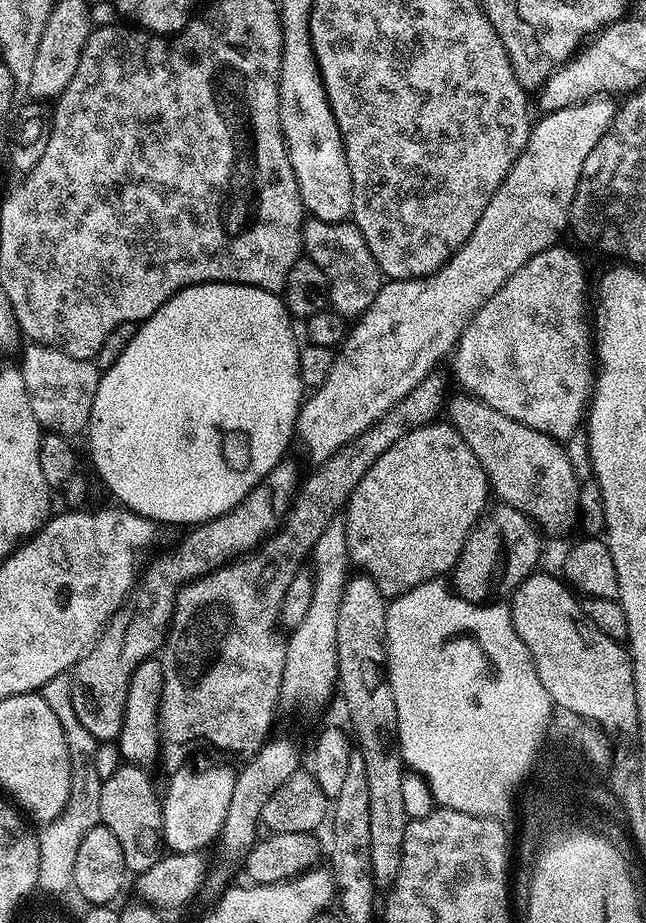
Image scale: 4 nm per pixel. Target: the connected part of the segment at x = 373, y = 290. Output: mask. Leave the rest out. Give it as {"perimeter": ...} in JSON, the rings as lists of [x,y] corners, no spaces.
{"perimeter":[[[313,218],[304,221],[303,255],[326,274],[331,307],[345,318],[359,318],[374,302],[382,283],[378,262],[370,254],[366,240],[352,222],[338,223]]]}

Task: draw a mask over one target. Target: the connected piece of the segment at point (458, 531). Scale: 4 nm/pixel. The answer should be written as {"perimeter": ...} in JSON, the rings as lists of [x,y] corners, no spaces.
{"perimeter":[[[433,422],[418,430],[410,430],[410,434],[398,438],[398,442],[394,442],[394,446],[390,446],[390,450],[386,450],[370,470],[366,470],[362,482],[358,482],[348,497],[342,514],[349,561],[374,578],[378,590],[382,590],[386,598],[401,596],[422,582],[451,573],[468,536],[489,507],[490,487],[486,470],[480,465],[474,450],[466,446],[458,429],[451,423],[440,423]]]}

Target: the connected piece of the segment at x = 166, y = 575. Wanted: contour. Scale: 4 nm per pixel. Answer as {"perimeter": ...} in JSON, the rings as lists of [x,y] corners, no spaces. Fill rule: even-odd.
{"perimeter":[[[281,462],[274,466],[274,470],[270,470],[270,474],[266,474],[266,478],[261,480],[260,485],[253,490],[253,492],[246,497],[236,508],[232,508],[224,516],[218,516],[215,520],[207,520],[205,524],[197,524],[180,540],[180,545],[177,548],[172,548],[165,554],[162,560],[156,560],[149,566],[148,570],[139,577],[138,583],[135,588],[128,594],[127,600],[124,601],[124,605],[121,606],[115,614],[112,616],[112,620],[104,628],[104,633],[98,638],[98,642],[92,647],[89,652],[86,653],[83,658],[76,663],[75,668],[71,669],[70,675],[72,677],[72,697],[74,698],[74,714],[78,714],[78,722],[82,722],[82,726],[86,728],[94,736],[97,742],[112,742],[119,737],[122,726],[124,725],[124,711],[126,710],[126,698],[128,697],[128,687],[130,686],[130,678],[134,674],[134,670],[142,662],[153,659],[159,653],[160,647],[164,645],[164,633],[168,630],[168,623],[172,621],[172,610],[176,605],[176,594],[178,589],[196,580],[199,576],[204,576],[207,572],[212,572],[216,568],[221,568],[223,564],[228,563],[229,560],[235,560],[236,557],[244,555],[246,552],[252,551],[253,548],[259,548],[281,524],[284,523],[284,518],[288,514],[289,508],[292,506],[292,501],[295,500],[298,491],[298,479],[296,480],[296,468],[289,462]]]}

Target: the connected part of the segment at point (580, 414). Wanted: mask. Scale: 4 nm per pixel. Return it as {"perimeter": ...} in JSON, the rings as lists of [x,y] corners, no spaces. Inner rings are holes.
{"perimeter":[[[553,246],[542,250],[542,254],[534,254],[522,270],[518,270],[504,285],[474,314],[474,318],[466,326],[466,330],[461,334],[459,342],[454,349],[456,356],[456,376],[460,379],[460,384],[465,393],[477,396],[482,402],[494,406],[502,414],[530,426],[547,436],[553,436],[555,440],[564,442],[568,437],[581,427],[586,416],[586,409],[590,403],[590,393],[594,387],[594,336],[590,331],[590,308],[584,305],[584,264],[580,261],[580,256],[576,252],[571,252],[568,248]]]}

